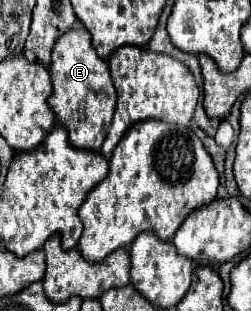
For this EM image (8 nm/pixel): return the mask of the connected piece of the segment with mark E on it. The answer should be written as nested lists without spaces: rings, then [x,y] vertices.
[[[83,26],[71,28],[55,42],[51,60],[51,80],[53,80],[53,94],[49,98],[49,104],[57,120],[67,128],[71,144],[75,144],[75,148],[101,152],[103,140],[113,120],[117,92],[107,62],[97,56],[91,44],[91,34]]]

